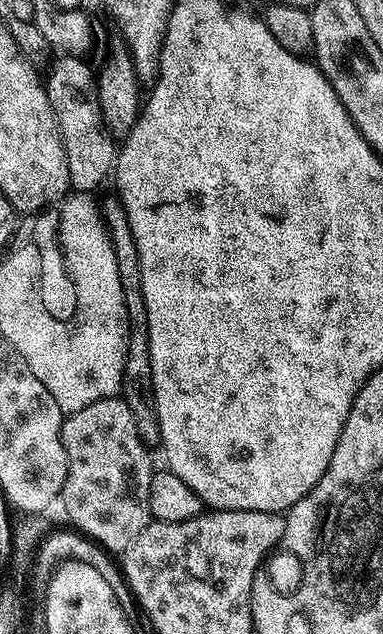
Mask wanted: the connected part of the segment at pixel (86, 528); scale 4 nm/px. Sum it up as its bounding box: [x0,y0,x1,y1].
[60,395,156,554]

